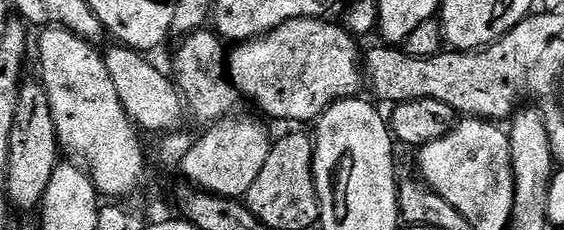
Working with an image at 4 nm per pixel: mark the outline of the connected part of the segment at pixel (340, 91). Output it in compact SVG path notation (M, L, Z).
M324 18L291 20L265 36L240 42L226 60L226 75L241 97L253 100L262 111L276 120L309 120L315 122L330 105L339 100L356 98L362 88L362 56L356 53L357 37L339 23L327 24Z

